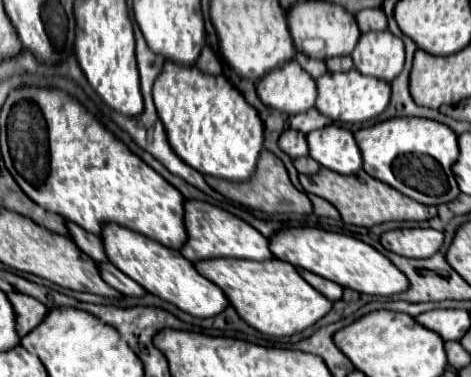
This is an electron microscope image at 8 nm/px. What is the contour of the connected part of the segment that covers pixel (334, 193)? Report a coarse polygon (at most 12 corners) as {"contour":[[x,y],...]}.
{"contour":[[366,175],[298,177],[344,223],[426,221],[426,205]]}

